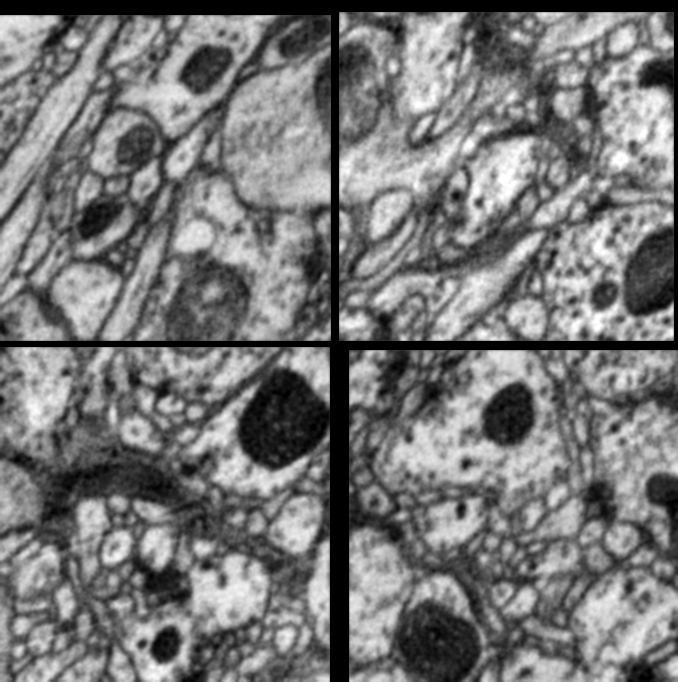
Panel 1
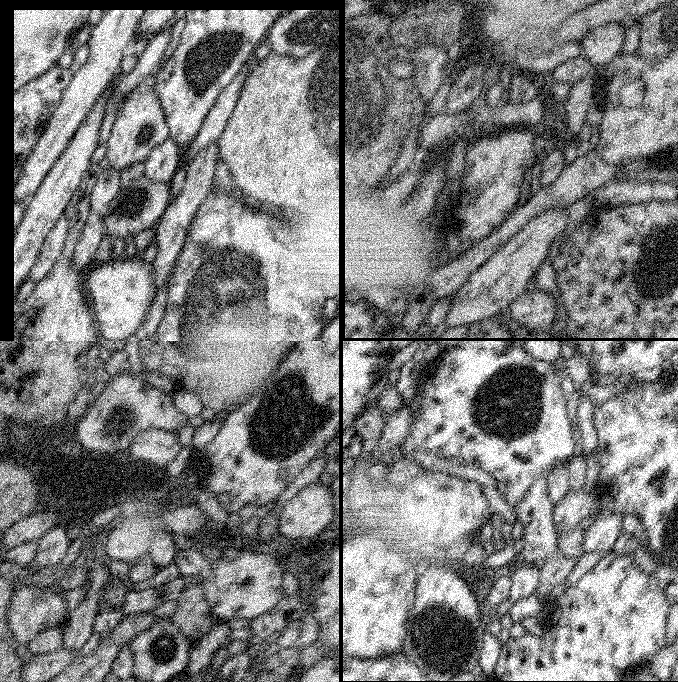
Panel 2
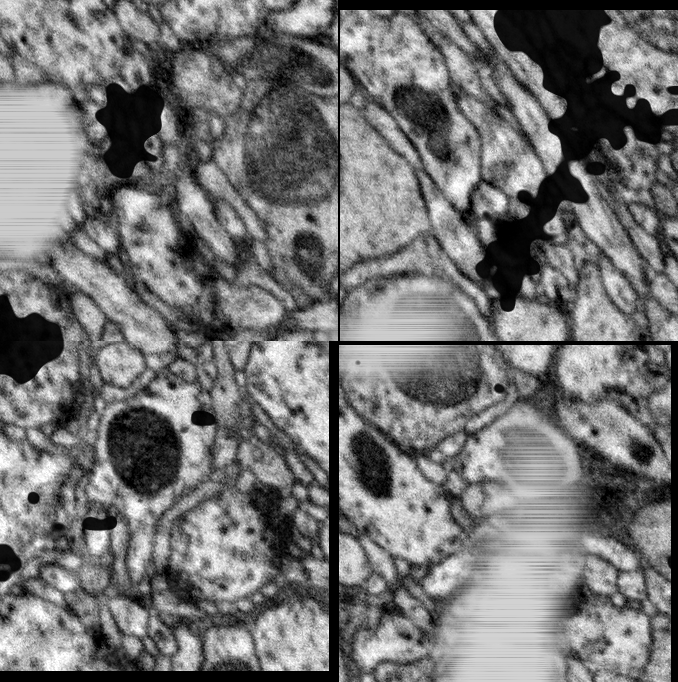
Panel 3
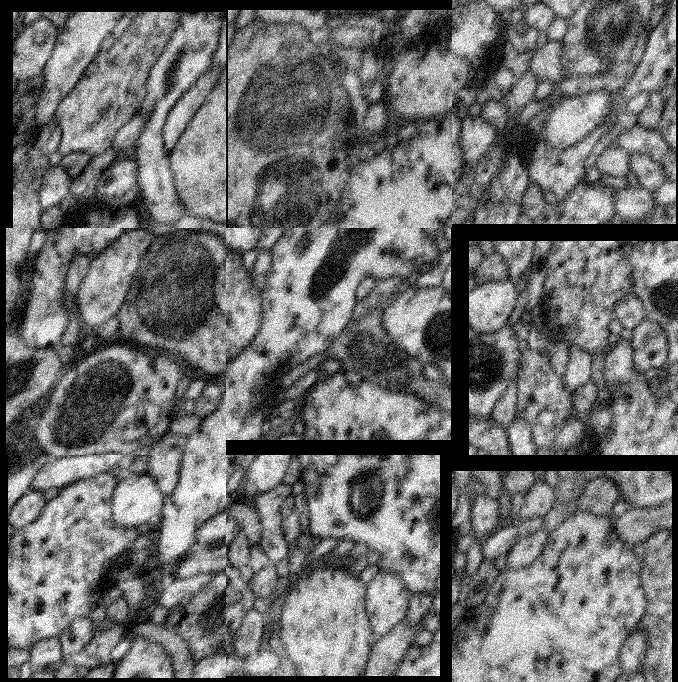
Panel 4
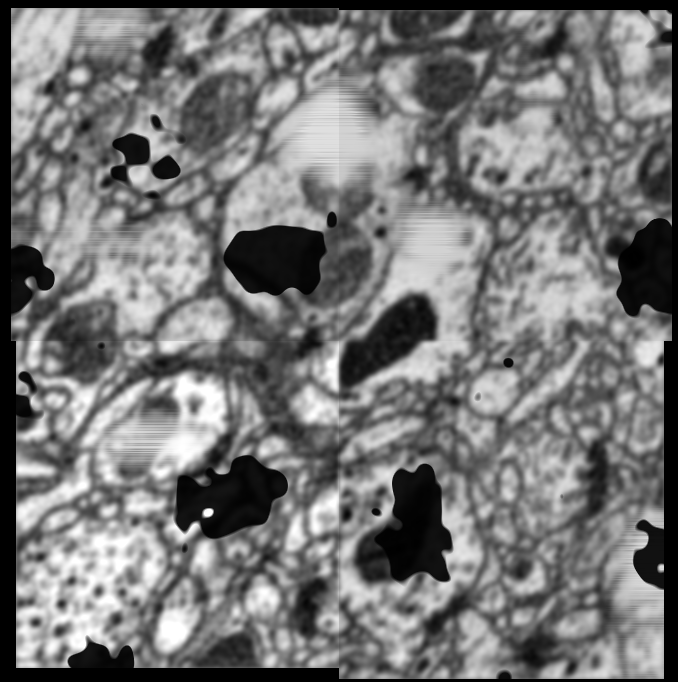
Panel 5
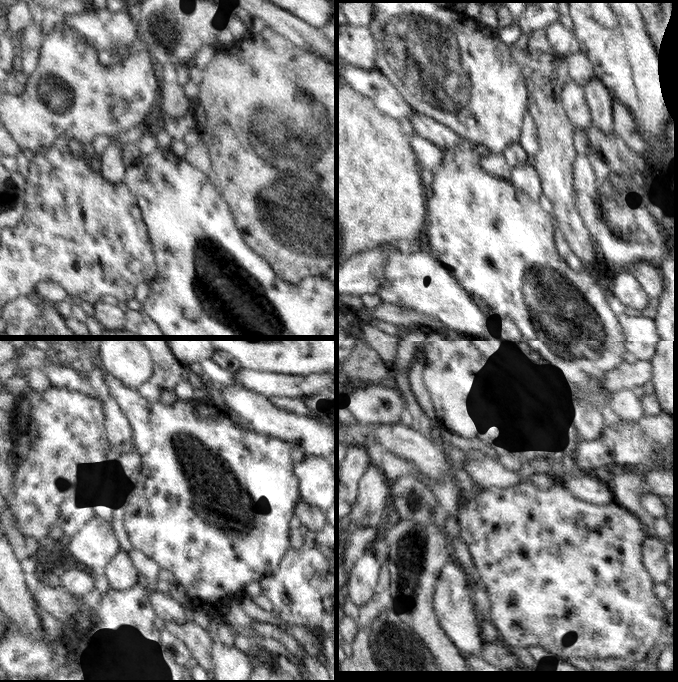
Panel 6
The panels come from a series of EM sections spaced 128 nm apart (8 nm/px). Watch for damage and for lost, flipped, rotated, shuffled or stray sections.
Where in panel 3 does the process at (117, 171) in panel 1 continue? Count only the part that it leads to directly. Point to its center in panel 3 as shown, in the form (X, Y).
(508, 161)

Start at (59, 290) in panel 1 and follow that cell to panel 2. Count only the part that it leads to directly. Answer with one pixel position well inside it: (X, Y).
(122, 292)

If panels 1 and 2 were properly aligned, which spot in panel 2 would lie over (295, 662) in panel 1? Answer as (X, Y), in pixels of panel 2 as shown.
(305, 651)

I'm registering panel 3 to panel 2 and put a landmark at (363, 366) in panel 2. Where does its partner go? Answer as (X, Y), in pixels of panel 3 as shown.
(276, 399)

